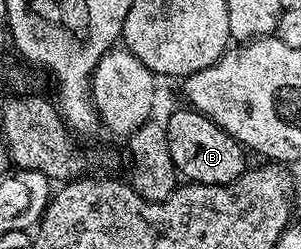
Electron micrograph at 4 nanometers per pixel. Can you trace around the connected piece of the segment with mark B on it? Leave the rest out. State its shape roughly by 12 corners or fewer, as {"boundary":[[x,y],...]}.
{"boundary":[[198,110],[165,118],[169,156],[188,183],[233,184],[245,147]]}

